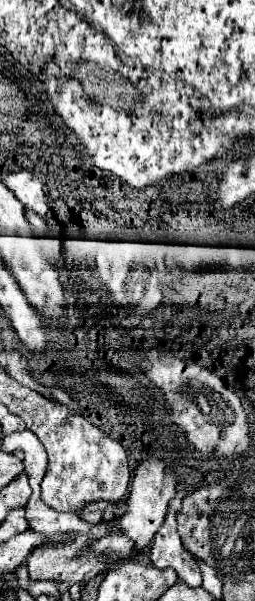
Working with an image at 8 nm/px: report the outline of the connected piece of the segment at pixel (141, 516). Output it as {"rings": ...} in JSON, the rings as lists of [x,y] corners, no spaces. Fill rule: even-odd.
{"rings":[[[147,459],[137,465],[133,481],[131,481],[131,493],[127,499],[127,513],[121,519],[113,521],[115,525],[119,525],[123,529],[123,533],[127,537],[131,537],[135,541],[137,549],[147,547],[149,541],[153,539],[153,535],[157,533],[157,529],[161,527],[165,513],[167,513],[167,505],[175,497],[175,487],[177,487],[175,475],[167,467],[167,463],[157,461],[157,459]]]}

